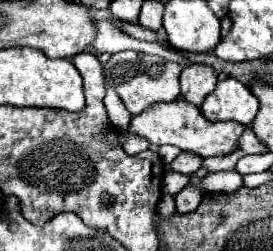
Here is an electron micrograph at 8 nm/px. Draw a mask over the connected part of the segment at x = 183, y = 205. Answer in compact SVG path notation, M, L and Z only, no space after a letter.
M192 185L184 187L184 189L176 195L176 209L178 209L180 213L194 211L194 209L196 209L196 205L200 203L202 195L204 195L204 193L202 193L198 187L192 187Z

